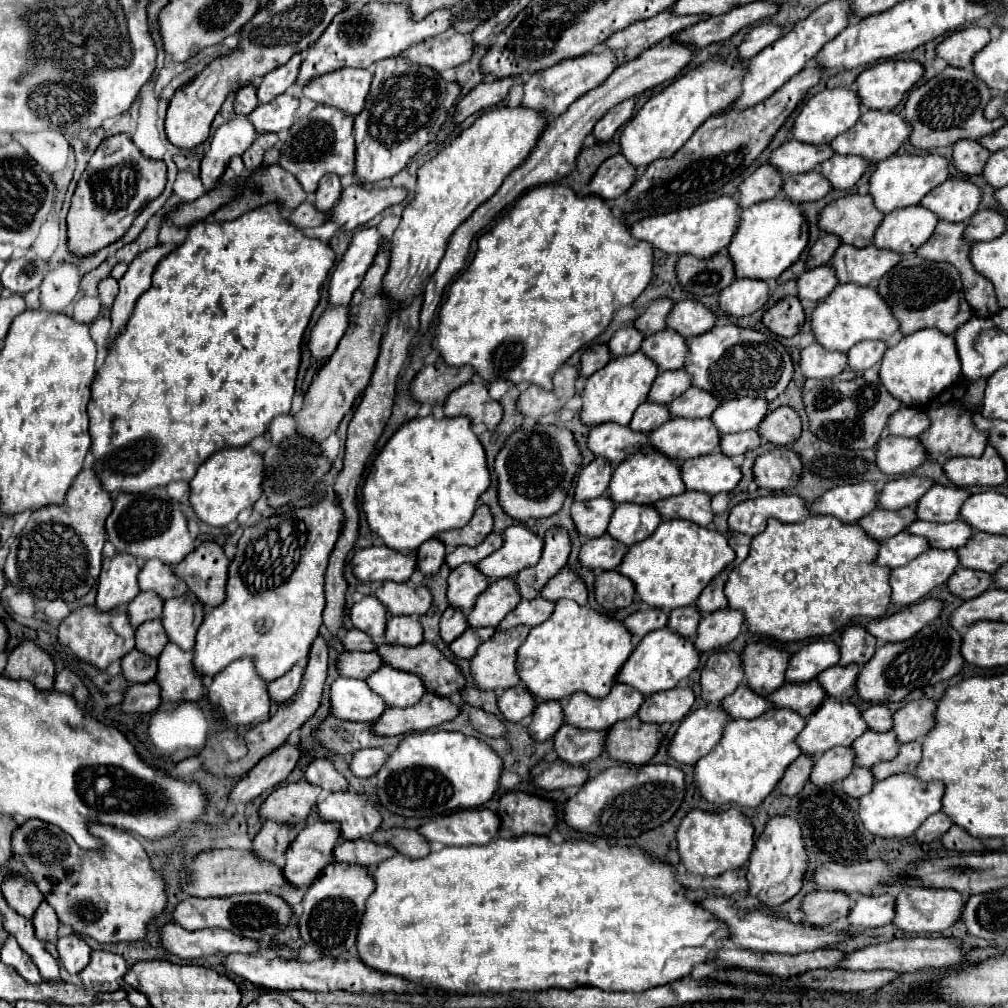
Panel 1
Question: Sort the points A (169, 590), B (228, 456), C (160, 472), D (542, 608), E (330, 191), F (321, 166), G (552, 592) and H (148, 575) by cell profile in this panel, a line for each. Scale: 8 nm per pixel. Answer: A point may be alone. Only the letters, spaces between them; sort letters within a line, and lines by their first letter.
A H
B
C
D
E
F
G

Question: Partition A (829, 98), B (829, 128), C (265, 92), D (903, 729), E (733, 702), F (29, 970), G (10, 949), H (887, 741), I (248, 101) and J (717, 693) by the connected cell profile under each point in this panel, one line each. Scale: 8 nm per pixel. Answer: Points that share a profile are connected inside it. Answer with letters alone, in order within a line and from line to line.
A B
C
D
E
F G
H
I
J

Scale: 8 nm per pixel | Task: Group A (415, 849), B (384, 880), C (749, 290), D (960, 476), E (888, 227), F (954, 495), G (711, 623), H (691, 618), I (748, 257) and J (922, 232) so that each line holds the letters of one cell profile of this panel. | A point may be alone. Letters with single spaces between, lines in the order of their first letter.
A
B
C
D
E J
F
G
H
I

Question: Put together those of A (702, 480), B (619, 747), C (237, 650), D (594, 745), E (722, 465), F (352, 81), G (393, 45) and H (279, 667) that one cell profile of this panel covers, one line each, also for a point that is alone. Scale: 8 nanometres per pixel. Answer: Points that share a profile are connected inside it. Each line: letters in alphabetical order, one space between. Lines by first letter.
A E
B
C H
D
F
G

